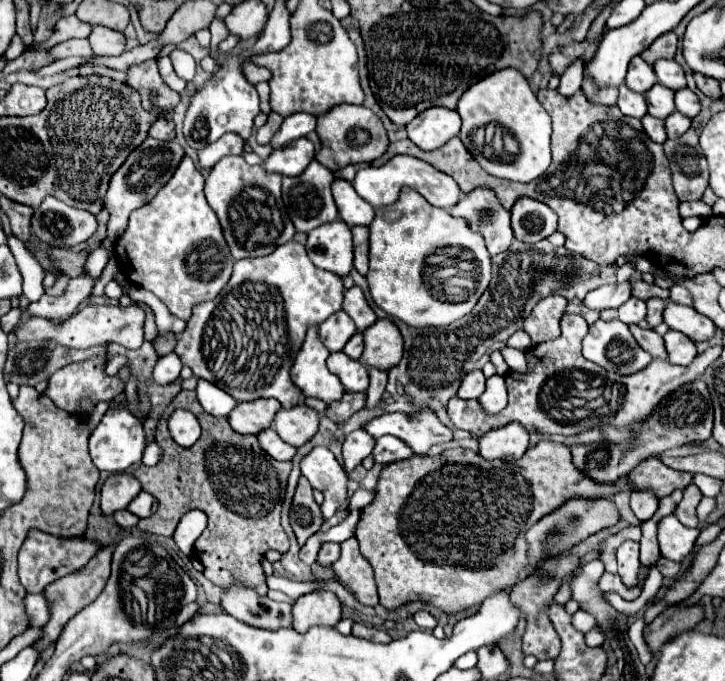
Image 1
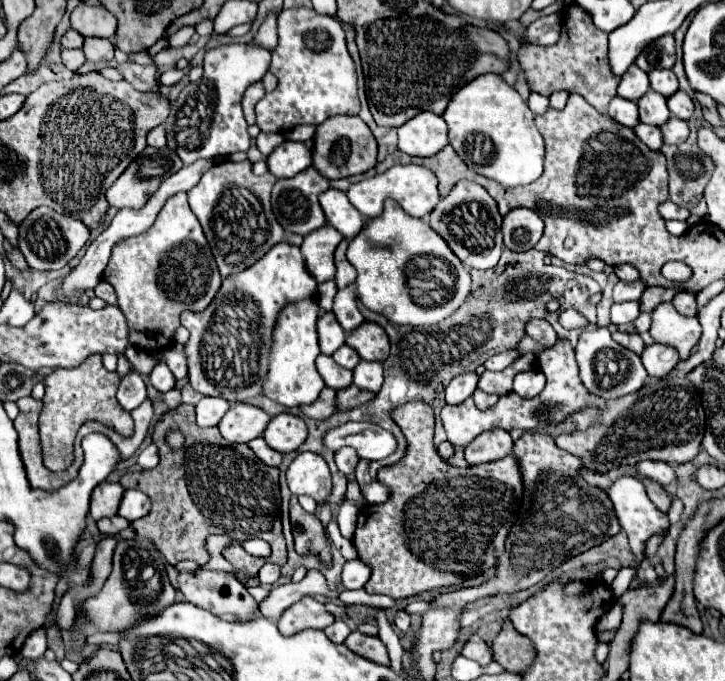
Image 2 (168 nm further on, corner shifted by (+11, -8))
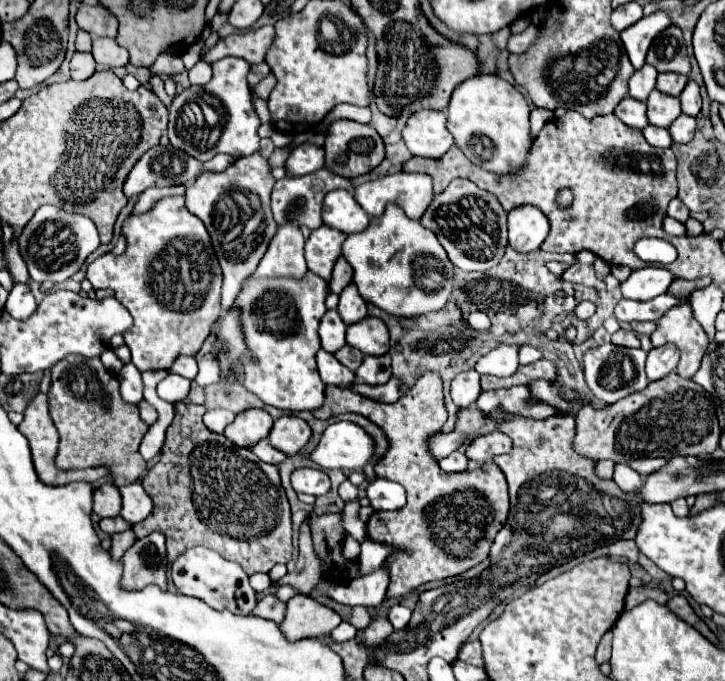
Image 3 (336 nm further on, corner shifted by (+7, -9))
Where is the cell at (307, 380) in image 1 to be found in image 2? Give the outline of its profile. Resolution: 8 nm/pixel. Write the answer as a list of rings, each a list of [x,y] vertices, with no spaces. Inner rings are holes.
[[[313,300],[293,302],[281,310],[279,320],[275,324],[273,348],[269,358],[269,374],[265,378],[263,392],[267,398],[287,408],[293,408],[299,404],[313,404],[319,392],[325,388],[325,382],[321,380],[321,374],[315,368],[315,358],[319,356],[317,330],[315,330],[317,312],[319,312],[319,306]]]

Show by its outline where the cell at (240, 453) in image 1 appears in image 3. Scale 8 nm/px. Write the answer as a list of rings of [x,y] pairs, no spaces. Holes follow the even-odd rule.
[[[175,403],[175,419],[167,429],[167,439],[161,451],[161,459],[155,467],[151,467],[141,481],[147,495],[153,501],[153,513],[133,525],[135,535],[147,537],[153,531],[161,531],[167,537],[167,559],[173,563],[179,553],[189,547],[209,547],[223,555],[225,559],[237,561],[247,575],[253,573],[269,573],[273,565],[287,563],[291,559],[291,511],[287,495],[281,487],[279,469],[275,465],[267,465],[255,457],[251,449],[243,449],[233,445],[225,435],[217,435],[203,425],[203,413],[207,407],[203,405],[187,405]]]

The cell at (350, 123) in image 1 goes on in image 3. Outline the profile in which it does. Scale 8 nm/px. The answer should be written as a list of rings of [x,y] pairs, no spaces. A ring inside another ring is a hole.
[[[337,119],[329,125],[325,139],[325,167],[341,177],[359,177],[373,171],[385,157],[385,145],[381,135],[371,127],[349,119]]]

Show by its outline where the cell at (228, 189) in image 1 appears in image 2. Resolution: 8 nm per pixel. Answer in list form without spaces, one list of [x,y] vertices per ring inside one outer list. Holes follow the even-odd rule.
[[[217,162],[211,170],[207,170],[199,184],[187,192],[189,206],[199,218],[211,252],[217,260],[221,276],[229,276],[253,266],[261,256],[265,256],[275,244],[285,240],[285,230],[275,220],[271,212],[271,188],[277,178],[267,172],[263,176],[255,176],[251,172],[251,162]]]

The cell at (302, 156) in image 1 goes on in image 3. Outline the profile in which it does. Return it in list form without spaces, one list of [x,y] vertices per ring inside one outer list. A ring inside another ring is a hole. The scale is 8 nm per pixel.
[[[303,143],[299,147],[295,147],[287,159],[287,173],[291,177],[297,177],[297,175],[309,175],[309,173],[315,173],[317,169],[323,169],[325,167],[325,151],[323,147],[317,147],[317,145],[311,145],[311,143]]]

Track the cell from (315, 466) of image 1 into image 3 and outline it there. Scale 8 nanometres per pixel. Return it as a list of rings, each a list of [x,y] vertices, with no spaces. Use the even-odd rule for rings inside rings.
[[[297,469],[291,475],[291,485],[297,493],[309,493],[309,495],[325,495],[331,487],[329,477],[319,469]]]

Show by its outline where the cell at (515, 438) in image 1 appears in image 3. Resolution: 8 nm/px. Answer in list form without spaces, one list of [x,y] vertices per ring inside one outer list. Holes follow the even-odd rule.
[[[493,431],[493,433],[473,439],[469,443],[465,455],[477,463],[487,463],[497,455],[509,453],[509,449],[511,449],[511,439],[501,431]]]

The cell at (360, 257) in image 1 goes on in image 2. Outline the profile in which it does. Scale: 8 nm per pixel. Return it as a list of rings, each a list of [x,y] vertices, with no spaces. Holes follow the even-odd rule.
[[[343,238],[343,240],[341,240],[341,244],[339,244],[339,246],[337,246],[337,250],[335,250],[335,266],[337,266],[335,282],[337,282],[337,286],[339,286],[339,288],[345,288],[345,286],[353,284],[353,282],[355,282],[355,278],[357,278],[355,268],[349,264],[349,260],[347,260],[347,256],[345,256],[347,246],[349,246],[349,240],[347,240],[347,238]]]

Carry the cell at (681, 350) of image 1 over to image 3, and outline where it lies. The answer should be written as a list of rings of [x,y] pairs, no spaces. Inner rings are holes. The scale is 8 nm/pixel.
[[[663,345],[663,347],[655,347],[647,353],[647,377],[649,381],[657,381],[663,379],[665,375],[673,373],[679,361],[679,351],[673,345]]]

